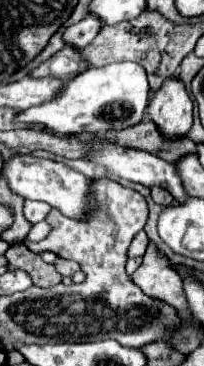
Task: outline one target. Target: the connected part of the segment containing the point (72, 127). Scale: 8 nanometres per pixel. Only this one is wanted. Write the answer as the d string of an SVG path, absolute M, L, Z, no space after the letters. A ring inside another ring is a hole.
M111 63L105 67L91 67L71 79L63 93L43 105L31 107L17 115L23 123L41 123L51 133L81 133L81 131L119 131L137 125L149 105L149 81L139 63Z

